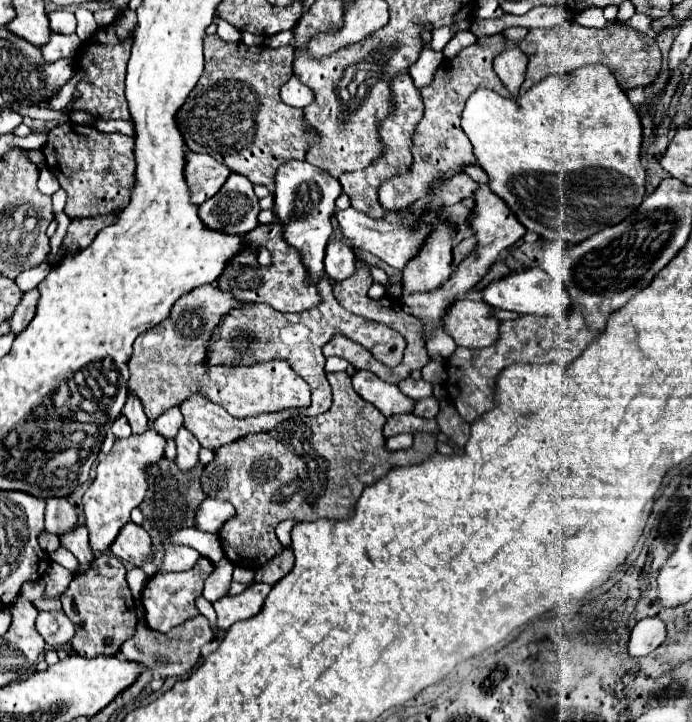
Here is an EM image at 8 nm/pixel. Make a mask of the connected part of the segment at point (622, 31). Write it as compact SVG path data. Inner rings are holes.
M567 19L549 29L529 29L519 47L529 55L527 75L519 93L525 93L549 75L563 75L591 63L607 65L623 89L647 87L661 71L661 51L655 39L621 23L609 23L605 29L589 29Z

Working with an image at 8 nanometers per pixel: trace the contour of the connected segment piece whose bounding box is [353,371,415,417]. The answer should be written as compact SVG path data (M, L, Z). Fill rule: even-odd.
M355 371L353 375L353 389L371 405L375 405L381 413L387 417L401 415L401 413L413 413L415 401L399 391L397 385L379 381L379 377L367 373L367 371Z

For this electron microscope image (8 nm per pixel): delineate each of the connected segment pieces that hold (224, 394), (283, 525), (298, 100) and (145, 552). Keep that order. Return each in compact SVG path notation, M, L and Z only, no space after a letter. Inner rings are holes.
M211 283L193 289L191 293L183 295L171 309L171 315L161 321L159 325L151 327L149 331L141 333L135 339L133 345L133 357L129 361L129 371L131 371L131 379L129 379L129 391L139 397L145 415L155 421L161 413L169 411L171 407L181 405L183 401L187 401L191 395L203 395L209 401L221 405L231 417L237 419L247 419L247 417L257 417L261 413L273 413L273 411L285 411L291 407L309 407L311 405L311 391L307 381L303 381L289 363L281 361L281 359L271 359L265 363L251 363L247 367L239 367L239 365L215 365L215 367L207 367L207 347L209 347L209 339L213 329L219 325L219 321L231 311L231 309L241 309L245 307L245 303L237 301L229 291L219 289L217 283Z
M287 519L279 523L279 527L277 527L277 538L282 545L285 545L285 547L289 547L289 543L291 543L289 533L291 533L291 529L293 529L295 523L297 523L295 519Z
M293 75L283 87L281 87L281 99L291 105L291 107L299 107L305 109L307 105L311 105L315 101L313 91L301 83L301 79L297 75Z
M127 523L121 531L115 543L111 545L111 553L119 557L121 561L127 561L135 567L141 567L145 559L151 559L153 545L151 537L145 533L143 527L135 523Z

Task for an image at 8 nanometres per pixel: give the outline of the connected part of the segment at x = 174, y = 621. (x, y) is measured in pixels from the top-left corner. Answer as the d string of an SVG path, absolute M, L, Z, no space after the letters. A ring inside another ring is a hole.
M201 557L193 569L183 573L165 573L165 575L153 575L145 589L143 589L143 605L145 605L145 621L155 631L171 631L173 627L185 623L191 617L199 615L199 609L195 607L195 599L203 593L203 583L211 575L213 563L205 557Z

